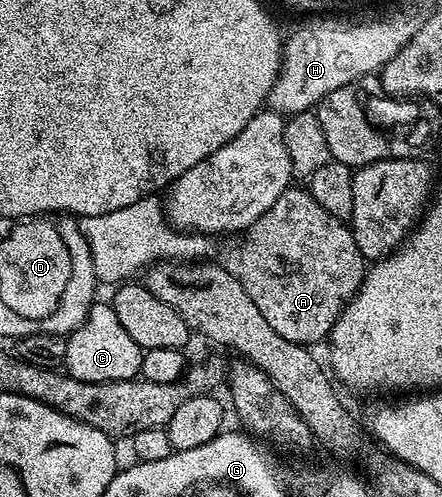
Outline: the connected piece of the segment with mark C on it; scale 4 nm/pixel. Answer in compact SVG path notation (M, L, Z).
M96 301L75 331L69 332L66 339L65 370L74 379L107 383L139 378L144 363L144 349L128 337L124 325L120 325L113 306L109 302Z

